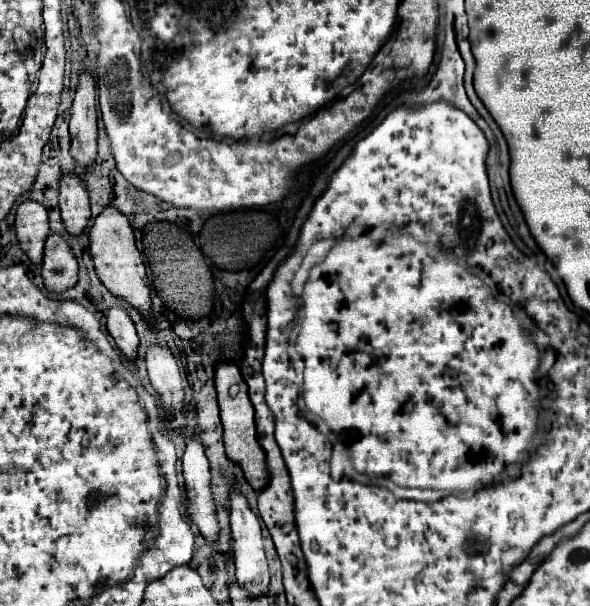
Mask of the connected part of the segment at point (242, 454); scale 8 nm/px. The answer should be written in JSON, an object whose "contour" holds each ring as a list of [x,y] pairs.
{"contour":[[[219,361],[215,367],[215,389],[219,397],[219,409],[221,409],[221,423],[223,423],[223,443],[227,449],[227,457],[231,461],[237,461],[243,471],[245,479],[251,483],[255,491],[263,489],[267,485],[267,465],[265,465],[265,453],[257,443],[255,435],[255,421],[253,421],[253,405],[247,395],[247,383],[243,381],[237,365],[233,361]]]}

